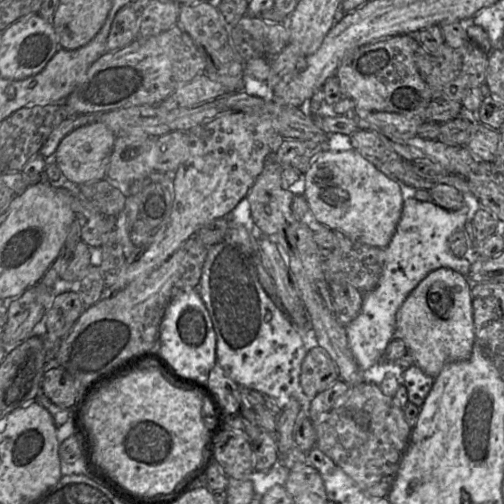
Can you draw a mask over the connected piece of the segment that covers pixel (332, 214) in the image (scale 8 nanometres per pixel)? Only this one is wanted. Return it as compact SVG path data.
M323 149L316 155L304 177L304 197L318 222L332 231L340 231L357 243L378 248L385 248L390 243L404 203L398 181L387 177L354 149Z

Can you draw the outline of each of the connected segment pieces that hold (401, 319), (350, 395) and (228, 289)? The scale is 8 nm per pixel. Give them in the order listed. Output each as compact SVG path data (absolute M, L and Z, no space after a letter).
M450 268L430 272L408 295L396 314L395 337L402 339L414 364L436 378L445 365L470 358L476 341L472 283Z
M373 381L350 386L348 393L329 411L312 417L316 446L339 466L369 496L387 497L409 444L413 427L406 421L404 410L385 395Z
M229 217L229 227L225 238L208 248L206 260L197 291L203 300L216 333L216 359L231 379L240 386L255 389L261 394L274 397L281 410L291 398L296 398L301 409L309 411L308 398L300 385L301 365L308 351L308 336L311 328L299 331L287 317L284 310L261 286L256 267L258 243L248 230Z

